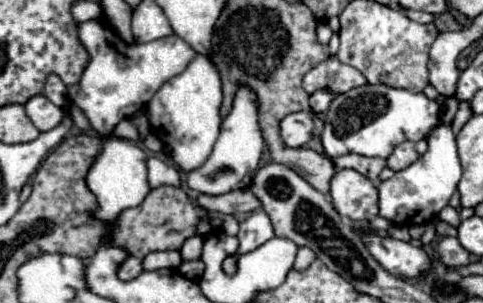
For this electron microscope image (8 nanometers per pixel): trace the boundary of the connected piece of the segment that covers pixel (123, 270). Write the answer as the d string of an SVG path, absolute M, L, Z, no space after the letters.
M128 257L128 259L124 261L124 265L120 267L120 271L118 271L118 277L120 277L122 281L130 281L130 279L138 277L140 271L142 271L142 259L138 259L138 257Z

